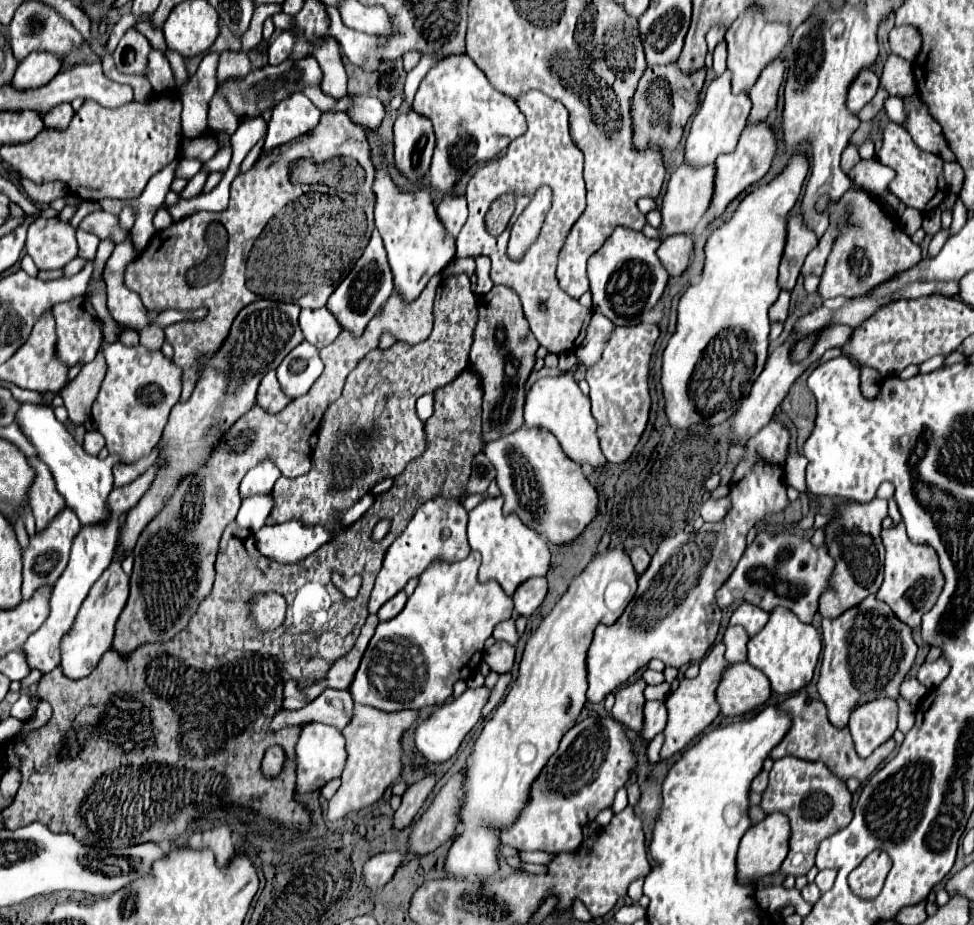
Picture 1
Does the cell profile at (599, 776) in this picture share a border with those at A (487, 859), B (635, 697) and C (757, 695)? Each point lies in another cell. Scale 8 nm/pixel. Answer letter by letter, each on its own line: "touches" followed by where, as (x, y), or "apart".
A: touches (531, 785)
B: touches (617, 720)
C: apart

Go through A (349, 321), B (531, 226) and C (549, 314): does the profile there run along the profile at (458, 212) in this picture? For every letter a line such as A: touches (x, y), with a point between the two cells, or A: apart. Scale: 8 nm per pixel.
A: apart
B: apart
C: touches (467, 215)

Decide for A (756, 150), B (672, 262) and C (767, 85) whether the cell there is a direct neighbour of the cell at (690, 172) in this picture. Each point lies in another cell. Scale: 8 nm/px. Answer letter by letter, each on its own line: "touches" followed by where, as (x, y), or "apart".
A: touches (713, 186)
B: touches (678, 233)
C: apart

